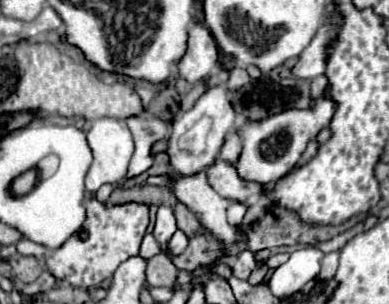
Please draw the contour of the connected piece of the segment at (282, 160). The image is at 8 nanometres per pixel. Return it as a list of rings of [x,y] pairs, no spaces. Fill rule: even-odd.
[[[321,95],[319,99],[315,99],[315,105],[307,109],[287,109],[287,111],[269,115],[267,119],[255,119],[255,121],[247,119],[239,127],[239,137],[243,139],[243,151],[239,161],[235,163],[239,177],[247,181],[257,181],[263,185],[279,181],[299,161],[307,143],[315,139],[319,131],[331,123],[333,115],[335,115],[335,101],[327,95]]]

